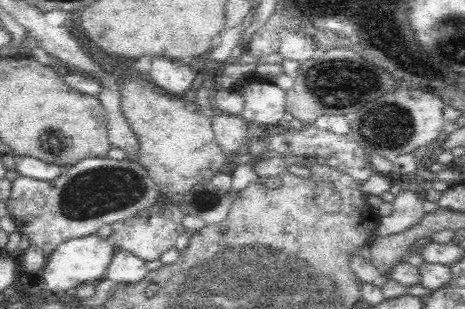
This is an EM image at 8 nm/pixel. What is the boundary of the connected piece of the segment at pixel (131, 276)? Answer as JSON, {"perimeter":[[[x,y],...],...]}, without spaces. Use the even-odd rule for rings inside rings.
{"perimeter":[[[117,249],[104,278],[108,278],[114,285],[138,283],[148,272],[145,265],[146,262],[136,255]]]}

